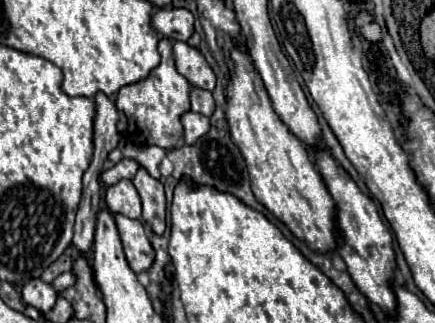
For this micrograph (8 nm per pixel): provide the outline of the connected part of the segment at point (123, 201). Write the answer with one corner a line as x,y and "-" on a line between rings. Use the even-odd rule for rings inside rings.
122,179
120,183
106,189
106,205
112,213
120,213
130,219
142,217
140,197
138,197
138,191
130,179

